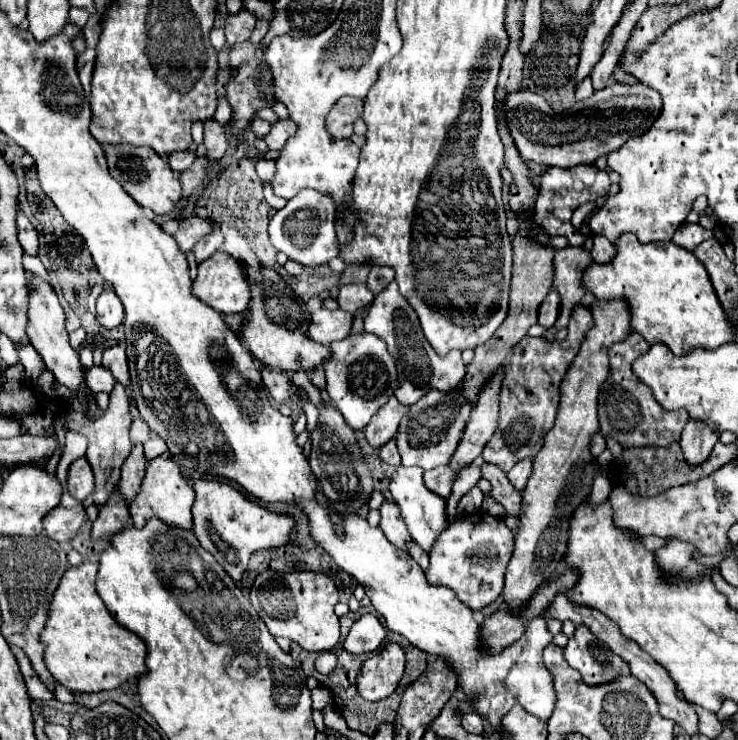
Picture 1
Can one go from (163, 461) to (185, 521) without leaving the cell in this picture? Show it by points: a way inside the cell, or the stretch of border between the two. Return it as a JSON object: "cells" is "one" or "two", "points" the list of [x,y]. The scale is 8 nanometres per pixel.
{"cells":"one","points":[[169,491]]}

